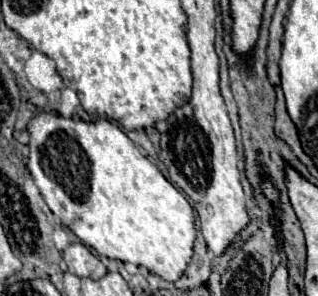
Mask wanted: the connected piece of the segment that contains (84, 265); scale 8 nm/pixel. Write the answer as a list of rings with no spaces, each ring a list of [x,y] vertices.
[[[71,243],[65,251],[63,251],[63,261],[67,263],[69,273],[75,273],[79,277],[91,277],[91,279],[101,279],[107,269],[105,265],[99,261],[99,257],[95,257],[91,253],[89,247],[85,247],[83,243]]]

